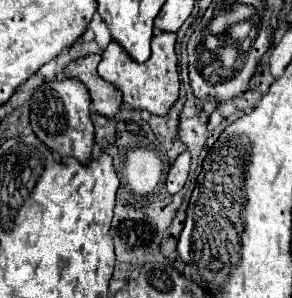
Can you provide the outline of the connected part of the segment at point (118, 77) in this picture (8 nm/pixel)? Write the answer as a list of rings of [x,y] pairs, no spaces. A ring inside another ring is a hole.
[[[160,32],[158,36],[152,38],[152,58],[138,64],[138,62],[132,62],[130,56],[126,56],[126,52],[118,48],[118,44],[110,42],[108,48],[102,52],[98,74],[122,92],[122,102],[128,104],[130,108],[148,110],[150,114],[156,114],[156,116],[166,116],[172,104],[178,100],[178,90],[180,90],[178,58],[176,58],[174,44],[176,44],[176,34]]]

